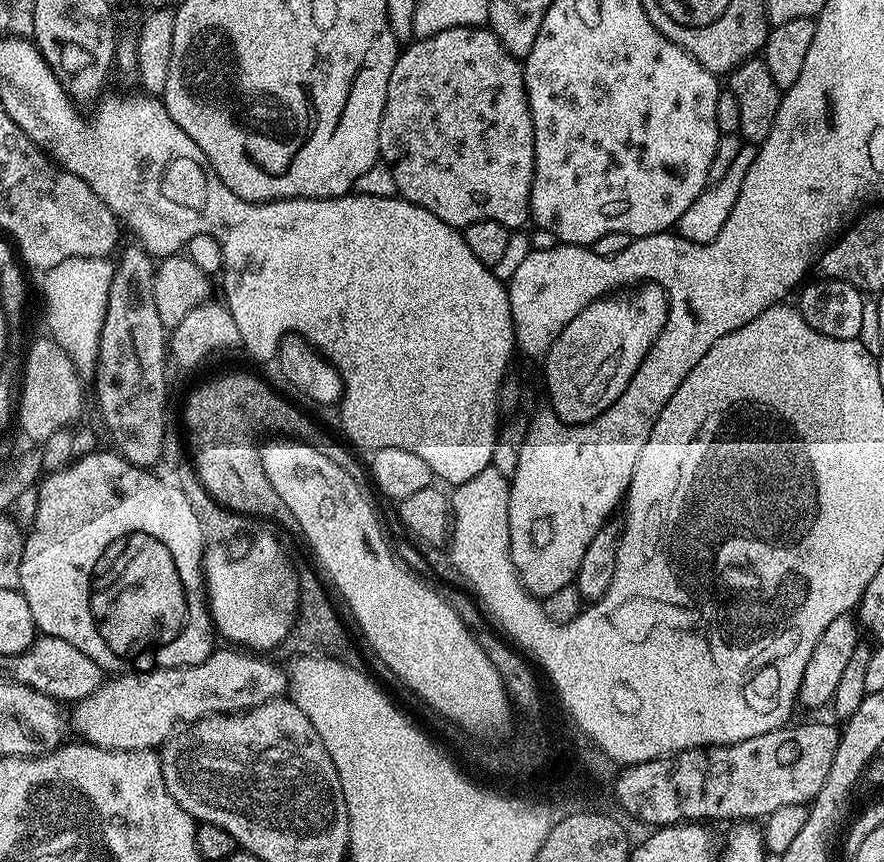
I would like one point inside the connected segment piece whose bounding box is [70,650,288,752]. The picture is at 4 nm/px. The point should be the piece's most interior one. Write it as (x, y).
(135, 712)

